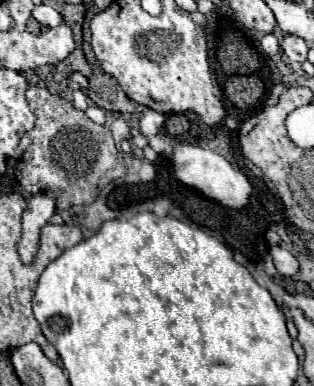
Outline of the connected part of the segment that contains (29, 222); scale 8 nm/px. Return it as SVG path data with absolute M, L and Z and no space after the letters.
M38 194L28 200L22 214L22 244L18 246L22 260L26 264L34 258L34 248L38 248L38 236L42 226L50 222L54 214L54 198L50 194Z

